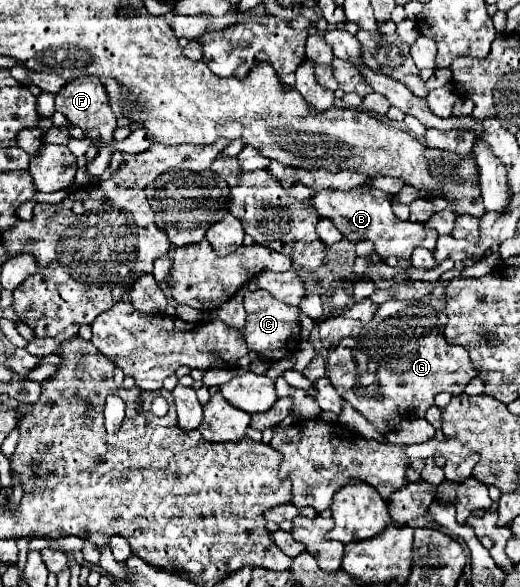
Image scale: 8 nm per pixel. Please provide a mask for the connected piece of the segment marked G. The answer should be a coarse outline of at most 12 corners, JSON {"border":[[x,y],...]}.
{"border":[[445,288],[419,320],[365,326],[327,360],[333,388],[381,434],[477,376],[445,342]]}

